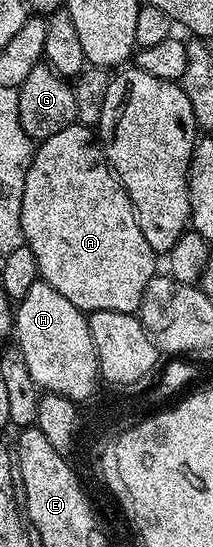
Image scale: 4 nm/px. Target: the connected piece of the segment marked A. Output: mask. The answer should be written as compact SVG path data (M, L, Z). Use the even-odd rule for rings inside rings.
M80 123L71 124L63 131L55 131L55 135L51 135L46 141L42 141L36 146L33 162L27 171L27 183L23 187L23 215L21 218L23 219L25 244L31 247L31 251L35 251L35 263L40 280L55 287L55 291L59 291L59 295L65 296L70 303L75 303L75 307L79 307L82 313L86 315L95 311L137 313L140 310L143 291L147 291L147 283L158 272L158 258L155 256L153 248L147 243L147 239L143 239L143 231L139 231L137 213L133 210L131 199L121 185L117 174L113 172L109 162L106 161L105 150L99 144L98 134L90 126Z

